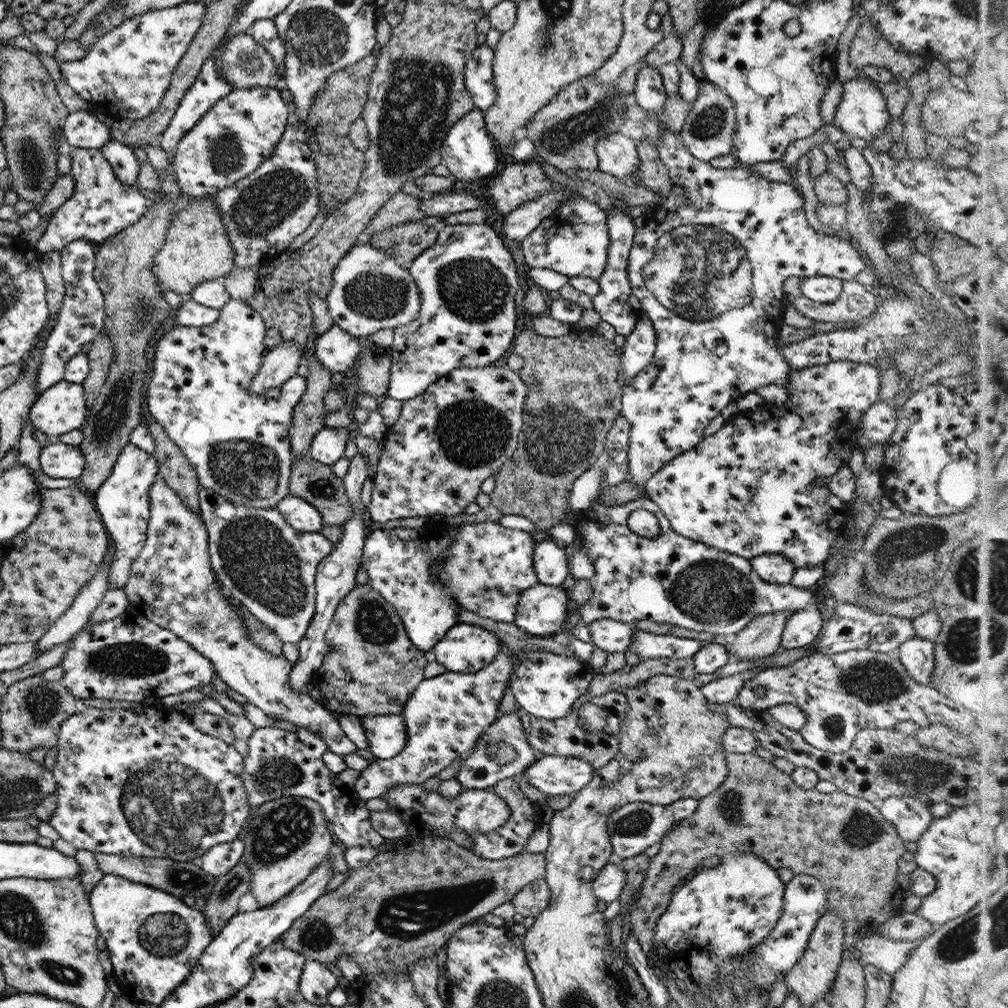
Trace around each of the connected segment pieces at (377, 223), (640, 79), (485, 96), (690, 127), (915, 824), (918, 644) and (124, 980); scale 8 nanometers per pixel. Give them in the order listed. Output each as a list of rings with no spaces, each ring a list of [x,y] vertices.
[[[400,191],[391,195],[391,198],[379,207],[379,210],[372,216],[372,220],[365,226],[370,230],[369,237],[371,233],[387,230],[398,224],[420,221],[424,214],[418,209],[418,206],[424,198],[406,195]]]
[[[645,66],[636,73],[634,94],[632,101],[646,112],[662,112],[663,101],[665,101],[665,91],[661,83],[659,71],[651,66]]]
[[[476,46],[463,67],[463,84],[471,102],[477,109],[484,111],[497,100],[493,87],[493,52],[491,47]]]
[[[698,84],[699,98],[692,103],[692,107],[678,132],[680,141],[691,157],[701,163],[707,163],[713,158],[723,156],[731,150],[733,133],[736,127],[734,103],[726,94],[712,84]]]
[[[889,797],[881,801],[878,811],[904,841],[915,841],[929,824],[930,807],[915,797]]]
[[[913,636],[898,647],[899,662],[907,674],[919,684],[928,686],[934,667],[934,644],[926,639]]]
[[[104,874],[87,895],[95,928],[105,940],[105,950],[112,964],[112,978],[117,983],[120,995],[135,1004],[147,1003],[158,1007],[187,979],[199,955],[211,942],[212,932],[203,913],[194,906],[185,905],[179,897],[114,874]]]

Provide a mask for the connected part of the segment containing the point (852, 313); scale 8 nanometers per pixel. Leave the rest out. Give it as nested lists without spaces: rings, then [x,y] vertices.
[[[854,280],[842,281],[841,292],[829,304],[817,304],[803,295],[788,300],[795,312],[821,322],[856,322],[863,316],[870,316],[875,309],[875,297],[872,290]]]

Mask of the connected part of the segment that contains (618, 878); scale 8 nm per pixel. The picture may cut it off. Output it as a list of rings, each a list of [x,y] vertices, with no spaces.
[[[612,859],[599,869],[593,879],[591,890],[596,900],[603,900],[609,904],[620,895],[624,887],[626,876],[619,862]]]

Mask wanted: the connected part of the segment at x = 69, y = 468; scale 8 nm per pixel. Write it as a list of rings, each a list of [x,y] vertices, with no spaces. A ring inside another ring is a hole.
[[[57,439],[43,444],[38,461],[45,476],[74,480],[81,474],[84,463],[79,447],[61,443]]]

